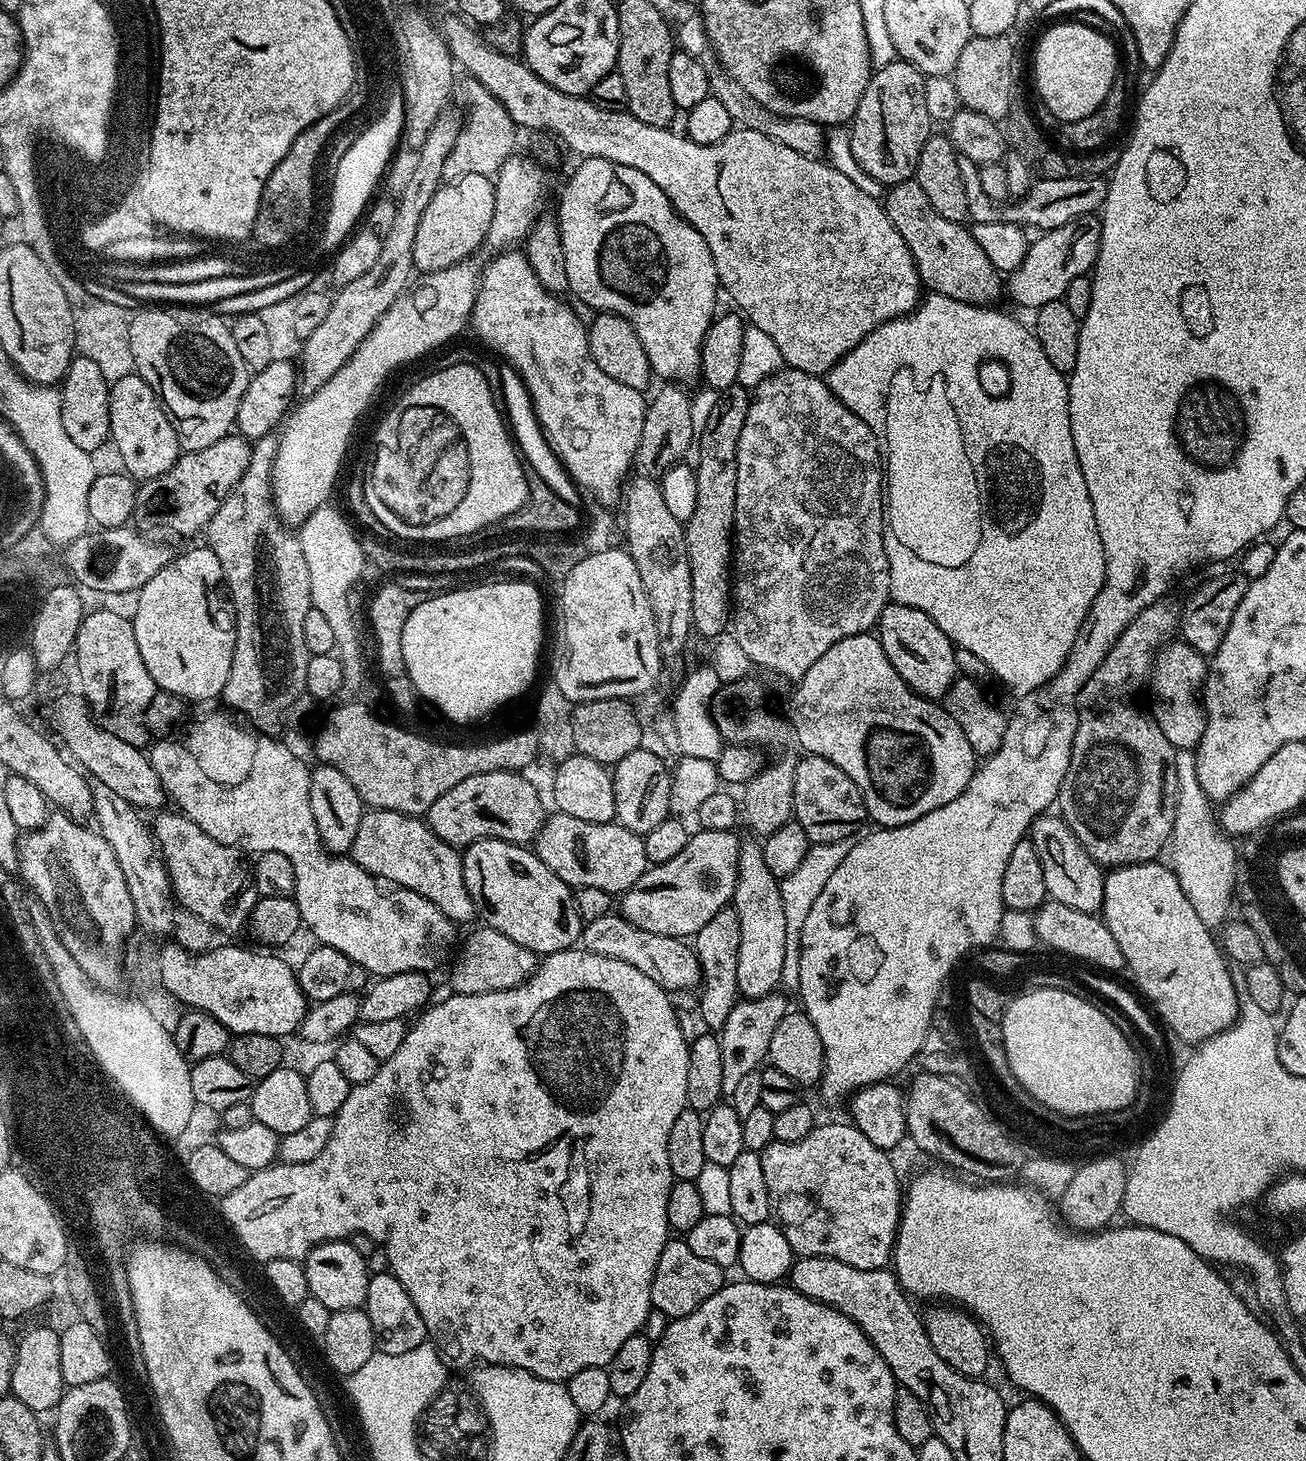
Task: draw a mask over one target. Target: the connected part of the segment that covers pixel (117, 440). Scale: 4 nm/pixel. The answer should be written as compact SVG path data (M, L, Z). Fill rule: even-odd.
M131 374L111 382L110 441L118 446L124 463L123 471L136 482L158 478L180 459L182 449L176 437L176 425L156 392L141 376Z

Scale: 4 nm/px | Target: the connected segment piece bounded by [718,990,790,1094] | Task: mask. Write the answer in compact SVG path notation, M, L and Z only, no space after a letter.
M779 991L769 992L766 996L737 999L736 1005L730 1010L730 1018L718 1030L722 1046L722 1090L731 1094L738 1082L746 1078L746 1074L757 1071L767 1061L770 1050L770 1037L778 1022L790 1010L790 1004Z

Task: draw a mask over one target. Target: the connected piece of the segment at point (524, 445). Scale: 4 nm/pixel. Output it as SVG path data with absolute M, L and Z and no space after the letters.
M511 366L501 367L500 372L502 398L504 399L502 412L510 429L512 444L516 447L516 455L520 457L525 473L546 482L546 486L550 486L550 490L554 490L554 494L558 494L558 498L563 498L569 506L580 508L582 504L580 501L581 489L568 475L564 465L560 462L560 457L553 452L552 445L544 439L544 434L540 431L540 424L536 421L536 412L532 408L532 400L528 397L528 390L524 386L524 381L520 379L520 375Z

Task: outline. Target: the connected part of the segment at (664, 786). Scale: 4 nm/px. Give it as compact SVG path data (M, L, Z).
M638 747L622 758L612 772L616 820L626 830L641 834L654 830L658 822L669 819L673 773L668 773L665 758Z

